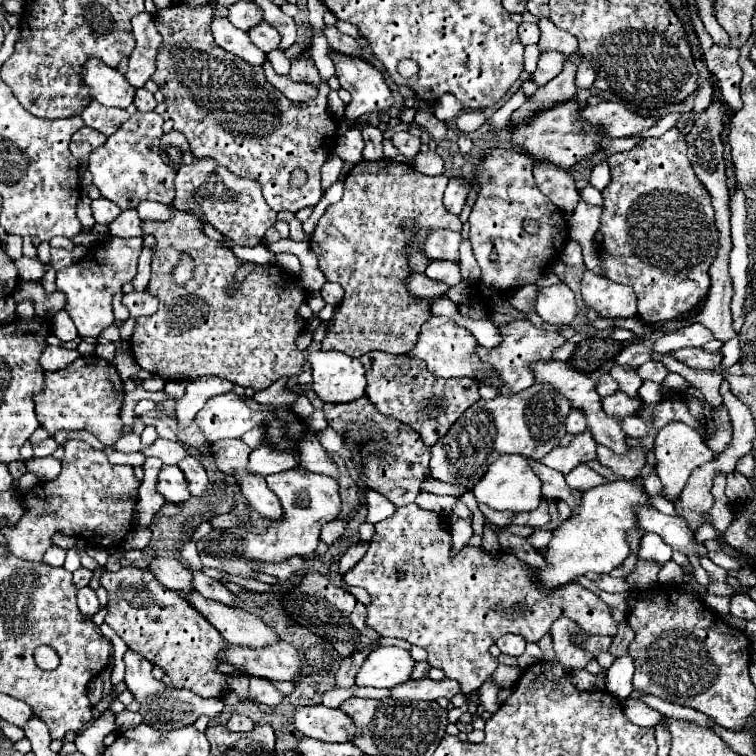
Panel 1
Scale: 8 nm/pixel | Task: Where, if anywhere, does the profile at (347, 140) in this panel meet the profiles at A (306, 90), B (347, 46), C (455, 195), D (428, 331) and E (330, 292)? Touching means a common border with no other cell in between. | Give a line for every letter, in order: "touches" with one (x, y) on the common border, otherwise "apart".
A: apart
B: apart
C: apart
D: apart
E: apart

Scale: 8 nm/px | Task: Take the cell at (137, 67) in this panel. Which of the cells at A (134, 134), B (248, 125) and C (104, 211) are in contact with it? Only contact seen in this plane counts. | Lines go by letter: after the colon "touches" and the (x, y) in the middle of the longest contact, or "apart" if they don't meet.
A: apart
B: touches (159, 46)
C: apart

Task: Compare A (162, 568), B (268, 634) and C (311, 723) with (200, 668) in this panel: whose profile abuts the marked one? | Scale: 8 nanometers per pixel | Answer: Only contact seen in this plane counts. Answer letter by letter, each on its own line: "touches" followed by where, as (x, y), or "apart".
A: touches (166, 586)
B: touches (206, 619)
C: apart

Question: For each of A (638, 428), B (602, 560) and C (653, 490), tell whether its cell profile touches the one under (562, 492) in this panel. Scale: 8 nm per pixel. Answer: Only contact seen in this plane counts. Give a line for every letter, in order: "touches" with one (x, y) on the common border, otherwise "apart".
A: apart
B: touches (578, 504)
C: apart

